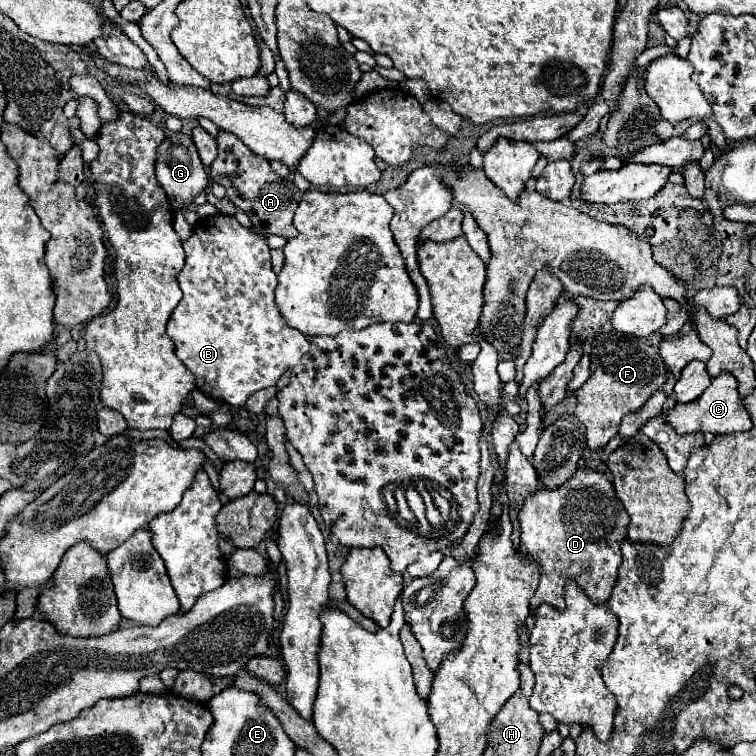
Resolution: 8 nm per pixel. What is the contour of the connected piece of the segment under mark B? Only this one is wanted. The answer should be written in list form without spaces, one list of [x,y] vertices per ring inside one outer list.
[[[218,213],[198,219],[182,247],[186,263],[178,275],[178,283],[184,297],[172,311],[166,331],[176,345],[178,359],[196,375],[196,387],[220,403],[240,407],[252,393],[274,387],[284,371],[296,367],[300,357],[308,353],[310,343],[304,333],[288,327],[276,309],[274,289],[278,277],[272,271],[270,247],[264,237],[240,225],[236,217]]]

